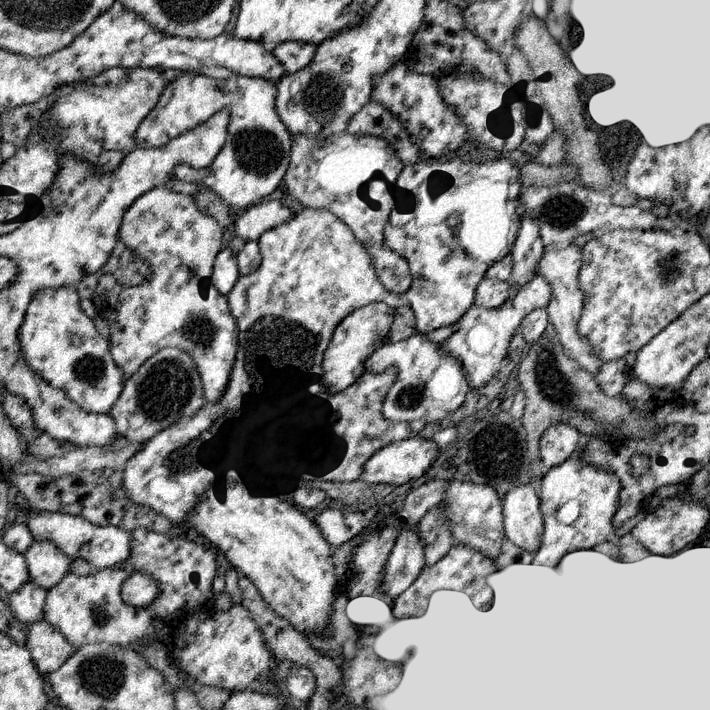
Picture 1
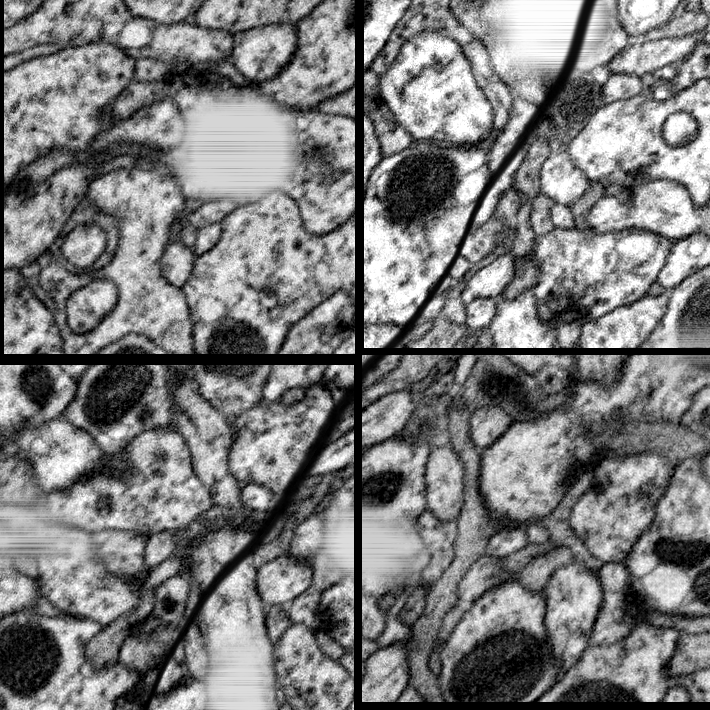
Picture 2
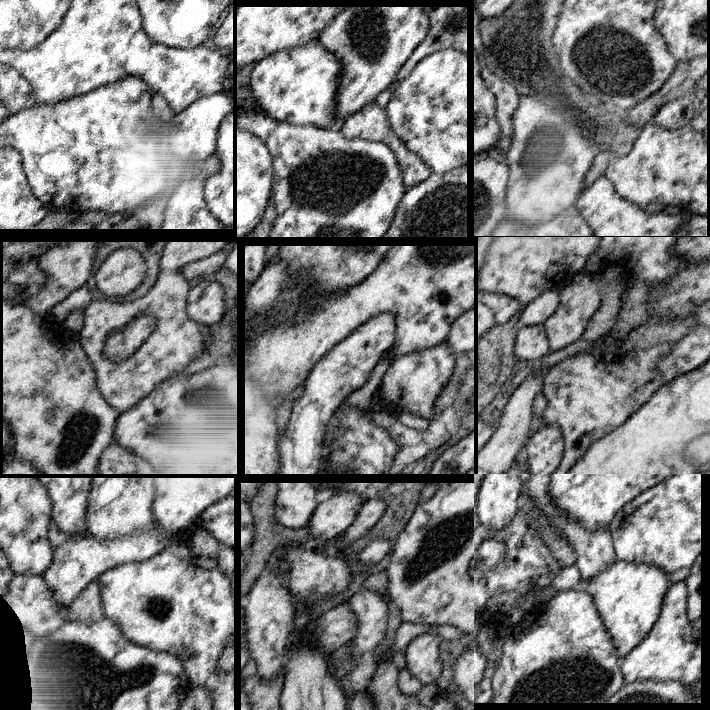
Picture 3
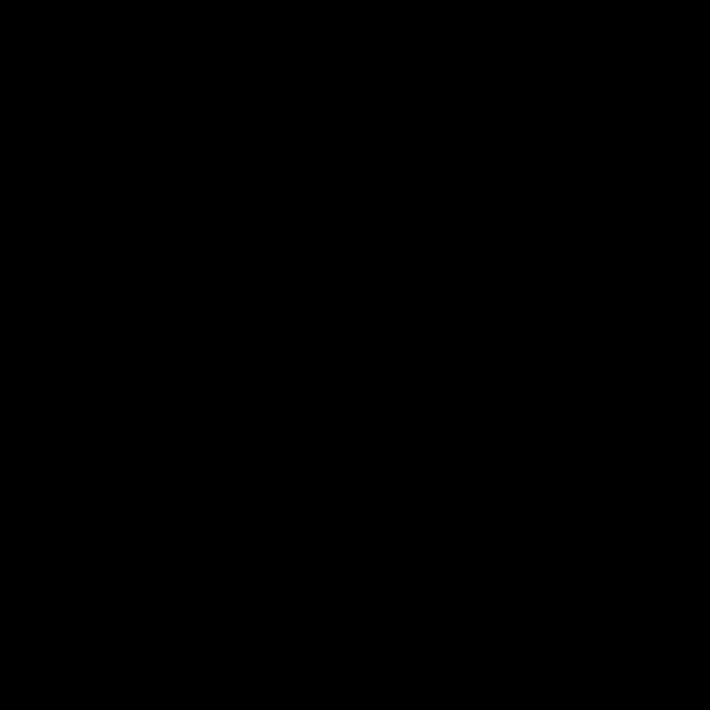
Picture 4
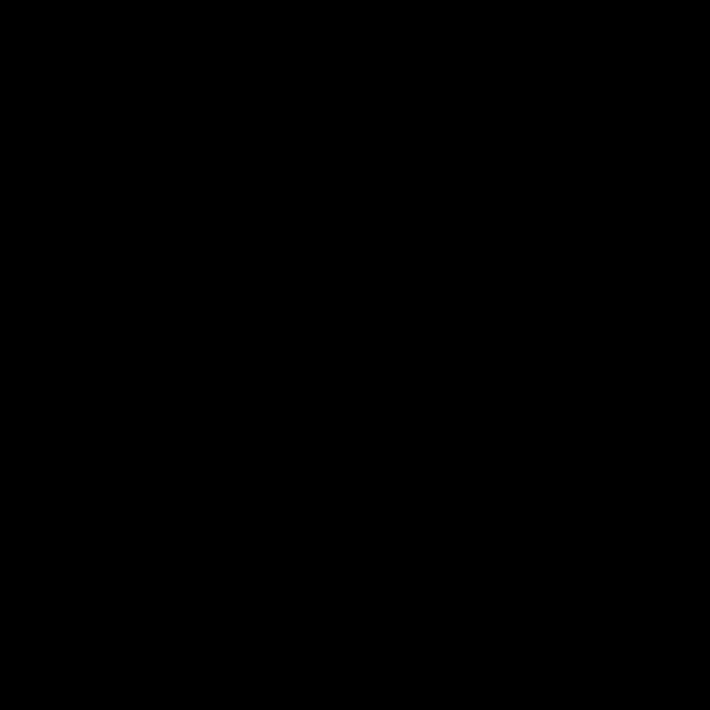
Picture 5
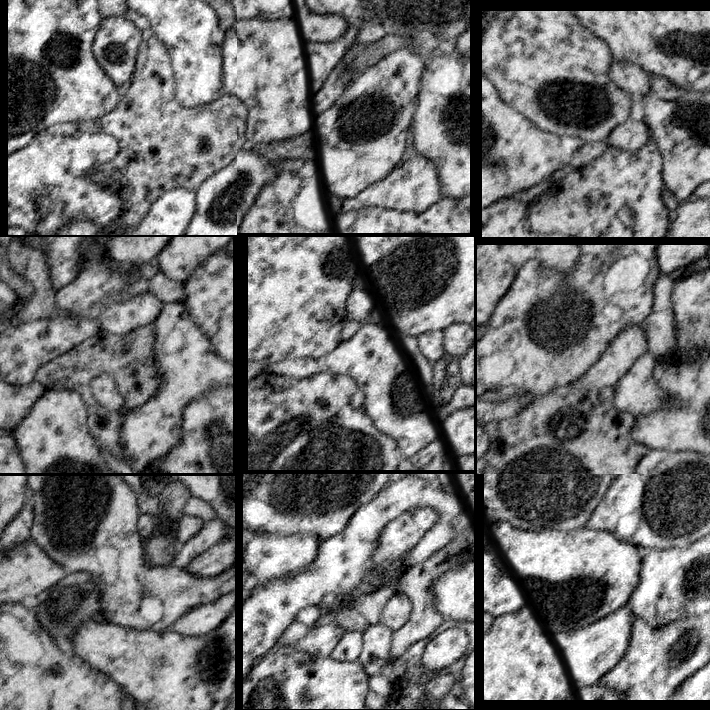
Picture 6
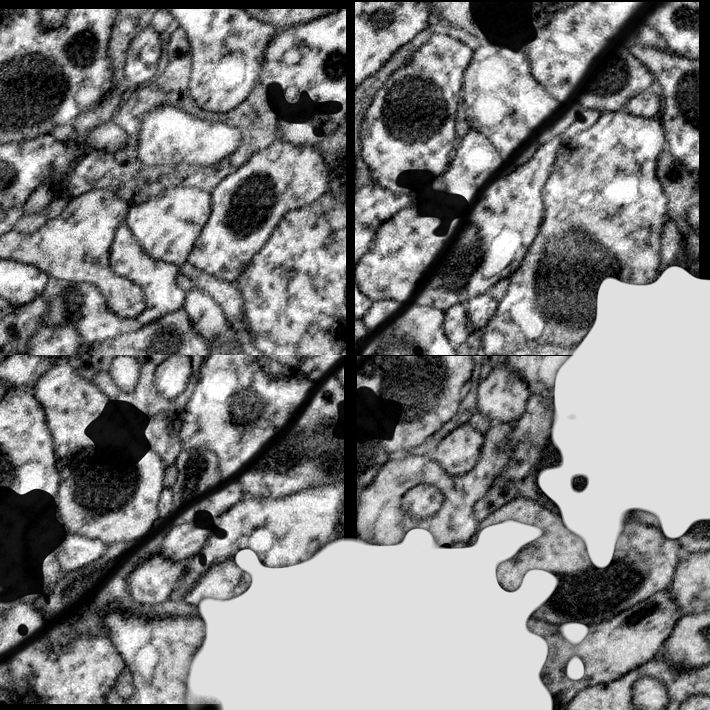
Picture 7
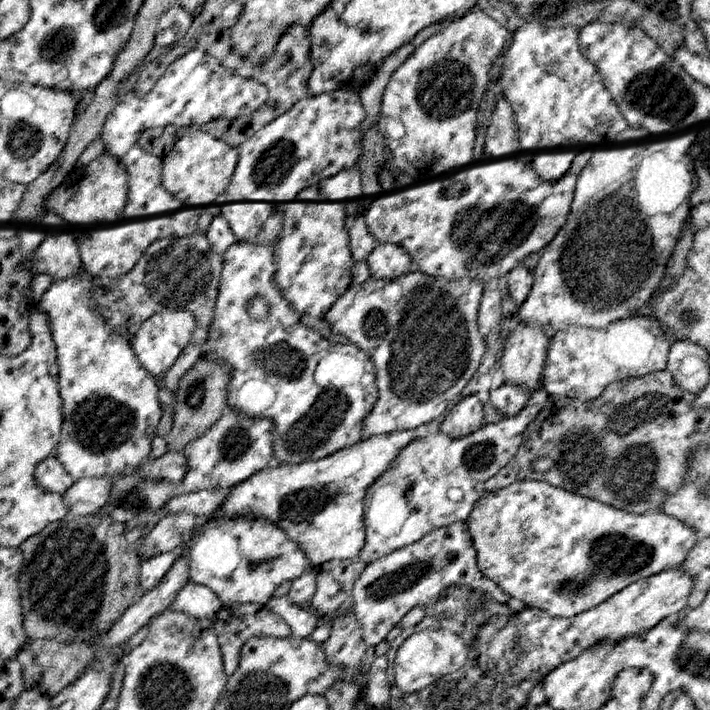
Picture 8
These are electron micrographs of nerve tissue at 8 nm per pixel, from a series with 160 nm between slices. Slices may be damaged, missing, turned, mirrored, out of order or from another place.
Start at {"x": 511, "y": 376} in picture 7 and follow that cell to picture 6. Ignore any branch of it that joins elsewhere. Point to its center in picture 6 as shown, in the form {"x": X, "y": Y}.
{"x": 466, "y": 431}

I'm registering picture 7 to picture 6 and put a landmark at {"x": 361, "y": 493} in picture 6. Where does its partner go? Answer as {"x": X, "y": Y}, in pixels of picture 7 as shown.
{"x": 363, "y": 479}

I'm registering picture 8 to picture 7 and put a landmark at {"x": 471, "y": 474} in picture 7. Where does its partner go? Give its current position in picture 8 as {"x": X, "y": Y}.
{"x": 472, "y": 458}

